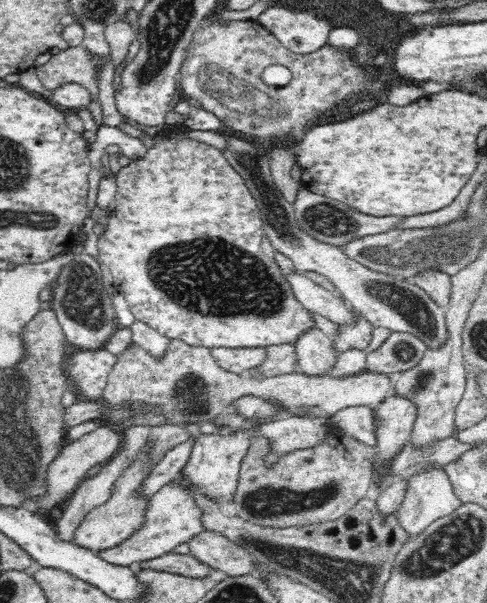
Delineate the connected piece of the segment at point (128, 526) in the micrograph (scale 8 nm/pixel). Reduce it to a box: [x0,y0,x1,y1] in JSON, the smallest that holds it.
[71,454,152,554]

